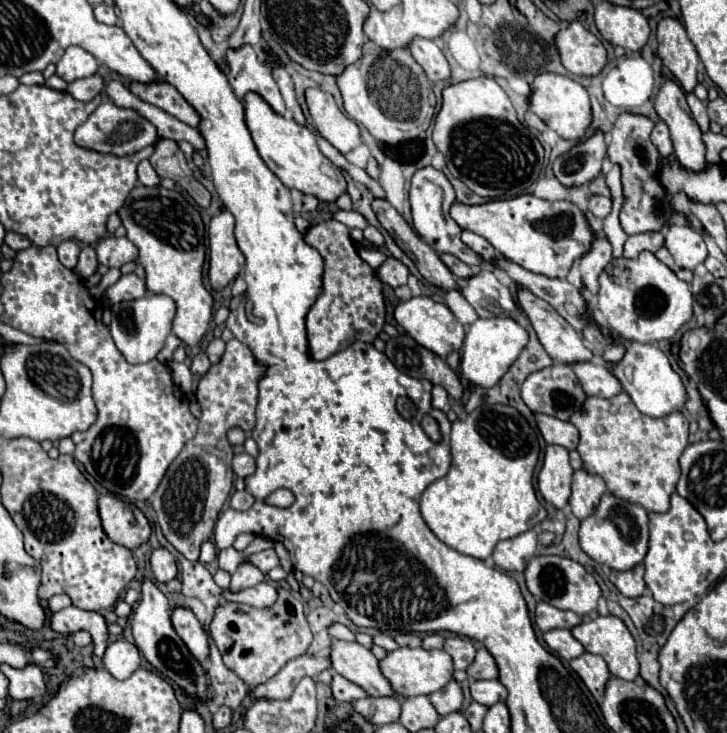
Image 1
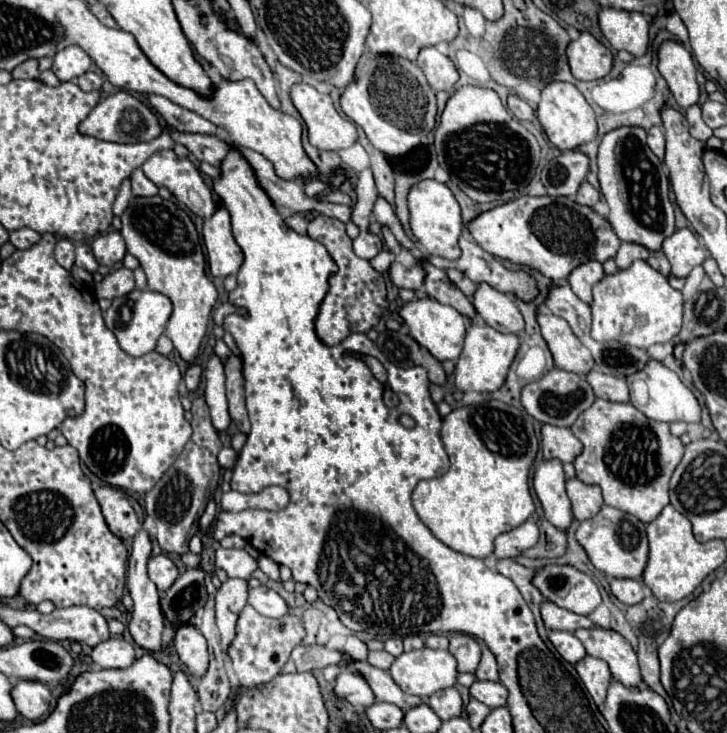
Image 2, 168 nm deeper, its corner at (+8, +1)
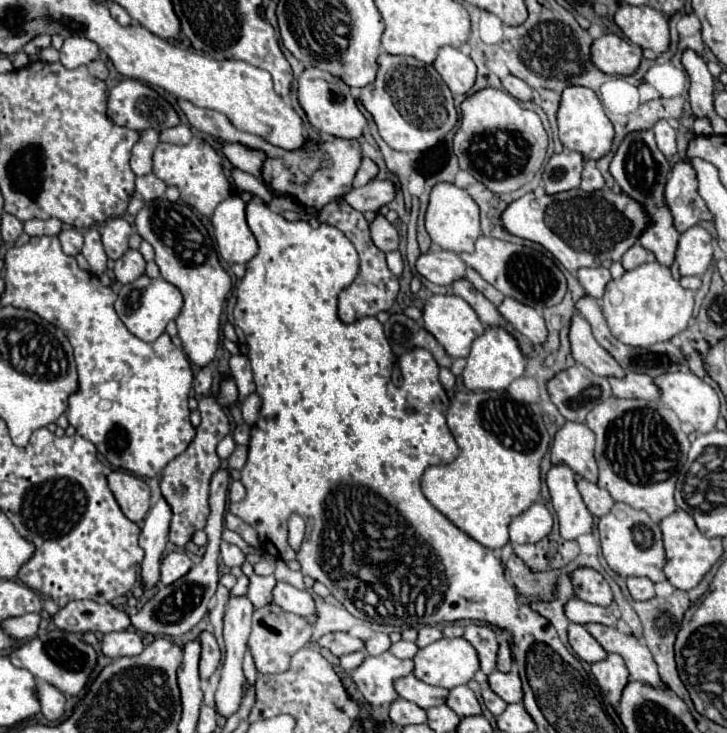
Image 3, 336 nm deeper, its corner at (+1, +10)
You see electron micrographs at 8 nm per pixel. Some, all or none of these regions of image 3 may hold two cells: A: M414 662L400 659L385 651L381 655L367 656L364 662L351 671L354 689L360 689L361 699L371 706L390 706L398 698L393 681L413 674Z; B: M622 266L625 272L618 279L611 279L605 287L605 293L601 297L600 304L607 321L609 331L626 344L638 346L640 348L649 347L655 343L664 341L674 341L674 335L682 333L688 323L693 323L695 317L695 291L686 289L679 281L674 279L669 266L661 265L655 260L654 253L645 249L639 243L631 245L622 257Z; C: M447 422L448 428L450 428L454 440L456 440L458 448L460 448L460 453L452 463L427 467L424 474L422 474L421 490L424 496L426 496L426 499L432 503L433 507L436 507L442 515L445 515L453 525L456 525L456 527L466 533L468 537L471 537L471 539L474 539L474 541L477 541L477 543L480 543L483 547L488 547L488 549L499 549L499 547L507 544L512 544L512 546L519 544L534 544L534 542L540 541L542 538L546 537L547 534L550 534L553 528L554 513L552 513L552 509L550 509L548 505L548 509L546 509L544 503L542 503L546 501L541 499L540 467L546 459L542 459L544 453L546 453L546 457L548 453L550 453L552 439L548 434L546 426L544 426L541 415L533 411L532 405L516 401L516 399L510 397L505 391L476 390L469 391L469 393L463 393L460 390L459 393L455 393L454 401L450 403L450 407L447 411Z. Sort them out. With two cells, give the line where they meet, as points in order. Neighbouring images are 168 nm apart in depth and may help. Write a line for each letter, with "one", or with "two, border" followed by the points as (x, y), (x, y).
A: one
B: two, border (655, 260), (642, 262), (638, 266), (625, 271)
C: two, border (540, 499), (537, 499), (508, 524), (506, 529), (509, 543)

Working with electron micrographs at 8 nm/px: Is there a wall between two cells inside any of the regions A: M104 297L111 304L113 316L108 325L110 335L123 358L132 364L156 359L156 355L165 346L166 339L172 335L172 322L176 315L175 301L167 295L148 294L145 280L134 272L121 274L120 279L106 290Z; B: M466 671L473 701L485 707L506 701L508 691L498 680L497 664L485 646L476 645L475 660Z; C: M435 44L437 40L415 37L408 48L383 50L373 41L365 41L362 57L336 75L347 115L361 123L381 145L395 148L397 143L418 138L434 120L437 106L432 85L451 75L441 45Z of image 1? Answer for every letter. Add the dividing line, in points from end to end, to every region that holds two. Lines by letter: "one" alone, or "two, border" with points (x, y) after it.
A: two, border (147, 293), (145, 296), (111, 305)
B: two, border (497, 679), (472, 679), (470, 681)
C: two, border (408, 48), (407, 50), (412, 58), (421, 67), (424, 74), (433, 82)

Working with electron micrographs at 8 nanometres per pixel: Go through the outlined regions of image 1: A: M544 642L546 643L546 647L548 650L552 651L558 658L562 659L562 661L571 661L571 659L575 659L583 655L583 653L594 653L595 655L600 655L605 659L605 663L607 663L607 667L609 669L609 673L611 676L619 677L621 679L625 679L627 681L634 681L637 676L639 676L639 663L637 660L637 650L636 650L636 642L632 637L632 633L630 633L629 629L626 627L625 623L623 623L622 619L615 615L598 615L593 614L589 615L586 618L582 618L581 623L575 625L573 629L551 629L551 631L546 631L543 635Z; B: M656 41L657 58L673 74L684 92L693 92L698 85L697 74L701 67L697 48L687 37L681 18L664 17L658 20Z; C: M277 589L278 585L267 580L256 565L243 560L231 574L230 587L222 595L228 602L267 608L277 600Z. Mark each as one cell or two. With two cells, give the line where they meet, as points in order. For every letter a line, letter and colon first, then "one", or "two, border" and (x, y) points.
A: two, border (570, 630), (570, 634), (586, 651)
B: one
C: two, border (266, 580), (263, 579), (256, 585), (245, 589), (231, 590), (227, 588)

